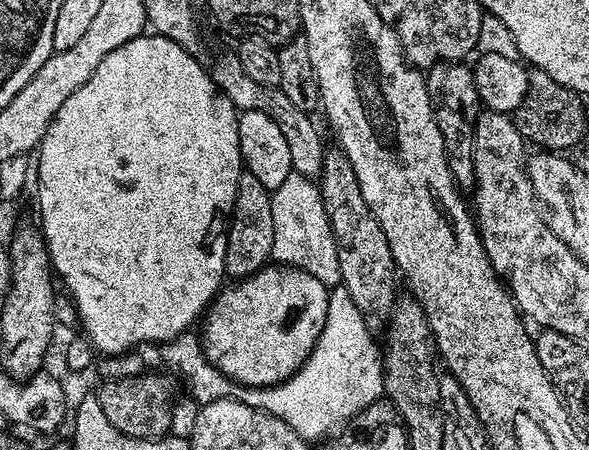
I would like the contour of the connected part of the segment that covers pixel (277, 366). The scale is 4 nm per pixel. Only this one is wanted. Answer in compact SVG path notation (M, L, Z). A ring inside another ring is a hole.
M270 263L255 274L244 276L232 285L222 287L203 316L205 329L199 332L199 343L206 358L229 380L246 388L270 388L295 375L317 345L327 318L330 289L323 282L299 268Z

